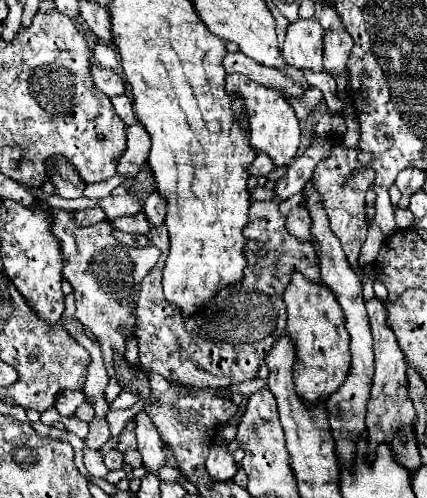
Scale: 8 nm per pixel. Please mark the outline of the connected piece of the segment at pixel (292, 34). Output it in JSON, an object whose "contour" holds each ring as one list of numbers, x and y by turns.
{"contour":[[298,19,288,25,282,45,284,61,294,69,322,71,322,37,324,31,318,19]]}

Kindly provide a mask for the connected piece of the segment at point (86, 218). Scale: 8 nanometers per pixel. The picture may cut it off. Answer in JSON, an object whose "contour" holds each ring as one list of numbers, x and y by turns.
{"contour":[[100,207,84,209,84,211,74,211,74,221,80,227,84,227,84,225,96,225,98,221,106,221,106,213,100,211]]}

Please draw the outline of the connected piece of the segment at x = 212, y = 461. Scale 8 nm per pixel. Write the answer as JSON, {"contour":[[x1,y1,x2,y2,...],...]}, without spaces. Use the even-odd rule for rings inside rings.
{"contour":[[216,441,210,445,210,455,206,459,206,469,216,481,228,481,236,475,236,463,232,453,228,451,226,441]]}

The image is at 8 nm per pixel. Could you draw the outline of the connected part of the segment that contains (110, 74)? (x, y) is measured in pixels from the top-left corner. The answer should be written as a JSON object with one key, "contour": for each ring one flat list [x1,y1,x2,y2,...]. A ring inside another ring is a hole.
{"contour":[[92,67,92,79,96,83,96,87,106,93,108,97,116,97,116,95,124,95,126,93,126,83,122,81,122,77,118,73,114,73,112,69,102,69,102,67]]}

